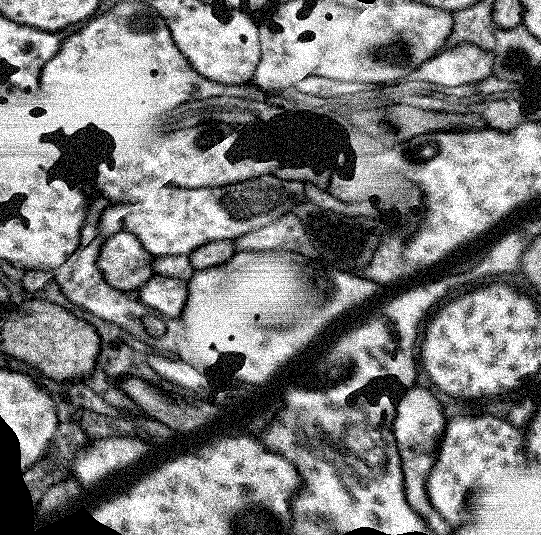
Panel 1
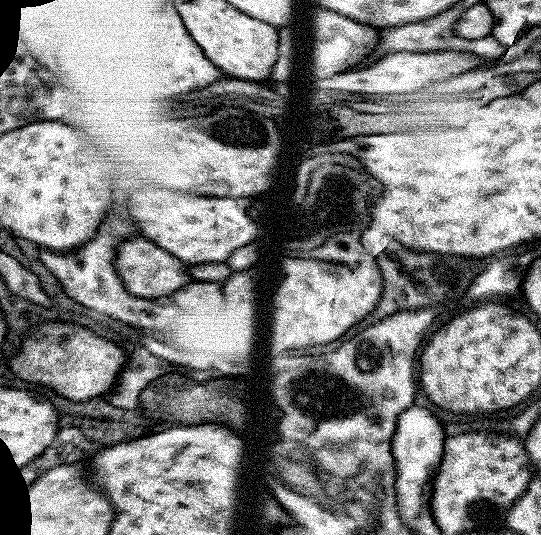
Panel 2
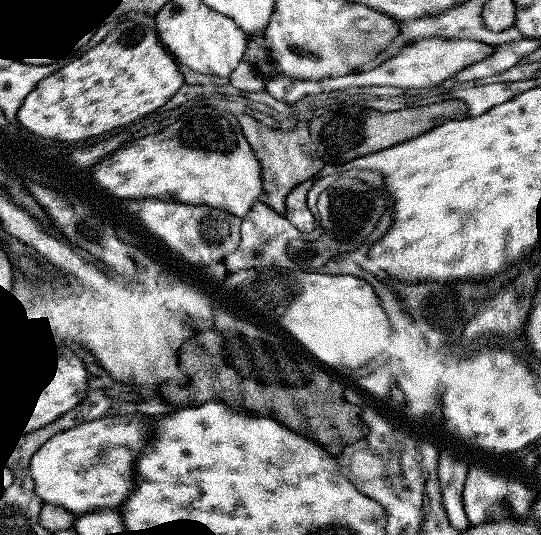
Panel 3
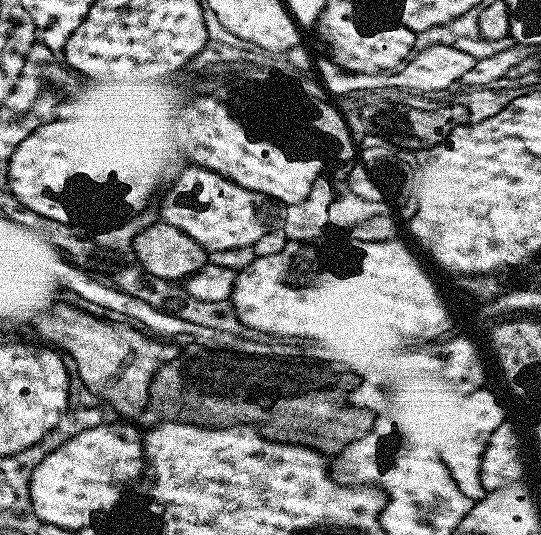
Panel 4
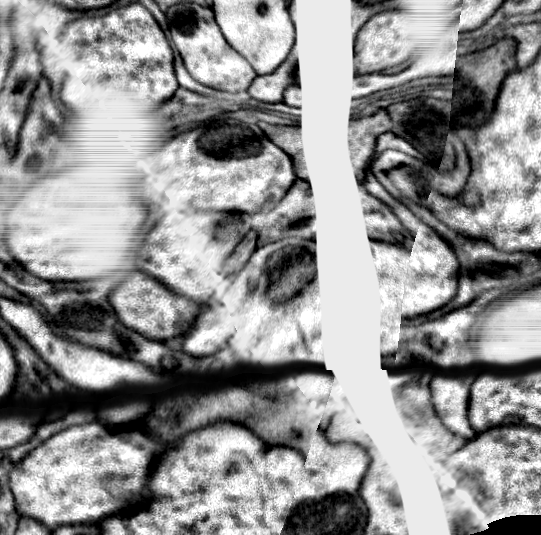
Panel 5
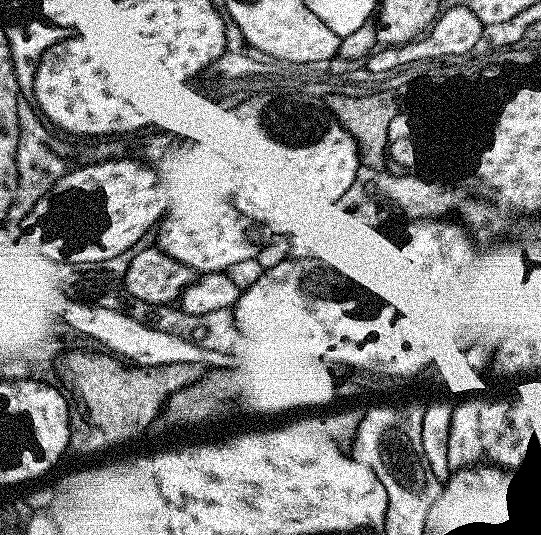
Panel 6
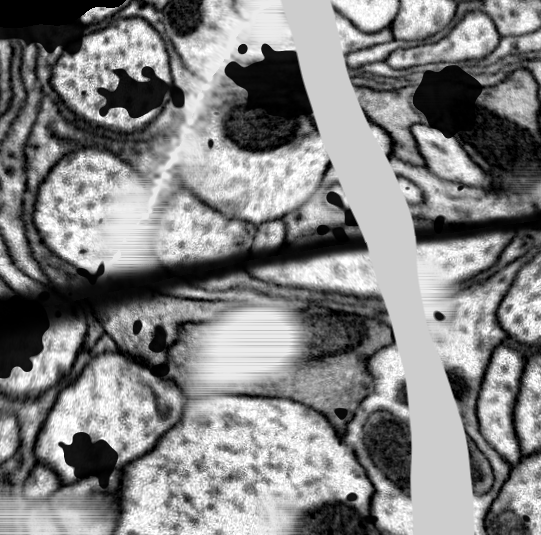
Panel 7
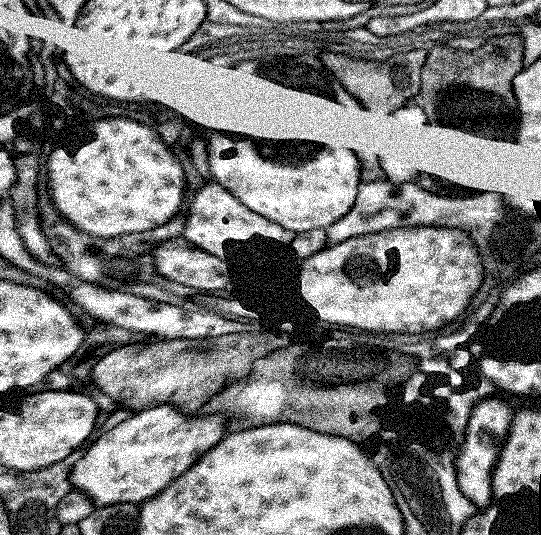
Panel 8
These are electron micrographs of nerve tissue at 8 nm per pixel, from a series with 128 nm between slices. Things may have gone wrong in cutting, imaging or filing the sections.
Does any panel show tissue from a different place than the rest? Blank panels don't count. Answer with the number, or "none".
none

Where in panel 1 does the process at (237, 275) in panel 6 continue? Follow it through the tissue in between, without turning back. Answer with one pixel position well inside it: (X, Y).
(179, 268)

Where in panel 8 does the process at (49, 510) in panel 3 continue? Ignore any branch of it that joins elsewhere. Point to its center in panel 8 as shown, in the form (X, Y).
(76, 506)

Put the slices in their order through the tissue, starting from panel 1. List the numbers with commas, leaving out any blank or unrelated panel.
1, 2, 3, 4, 5, 6, 7, 8

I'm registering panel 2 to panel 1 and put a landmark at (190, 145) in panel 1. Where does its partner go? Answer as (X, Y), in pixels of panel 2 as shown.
(213, 135)

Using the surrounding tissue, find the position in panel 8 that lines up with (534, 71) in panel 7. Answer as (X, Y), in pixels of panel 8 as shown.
(513, 43)

